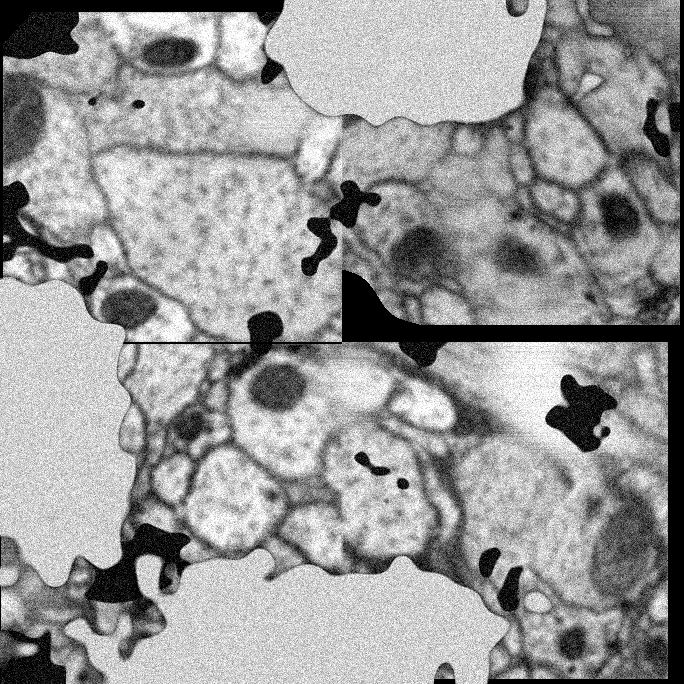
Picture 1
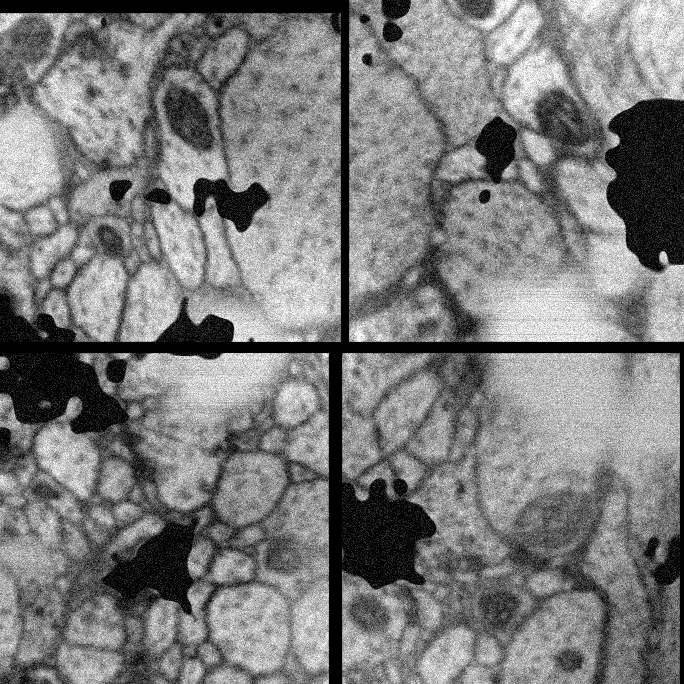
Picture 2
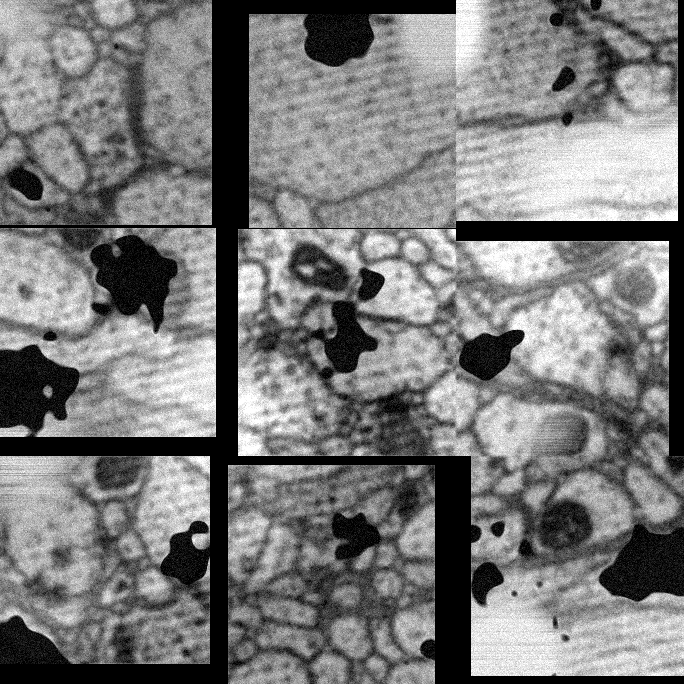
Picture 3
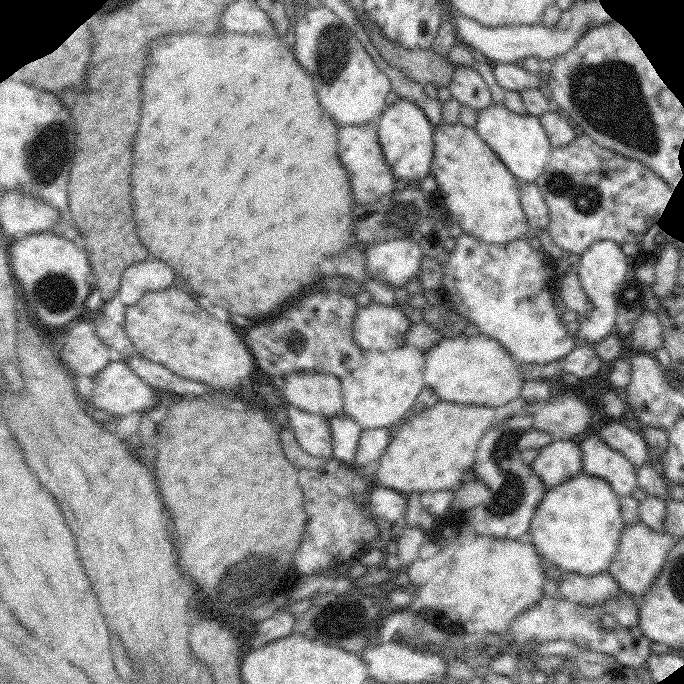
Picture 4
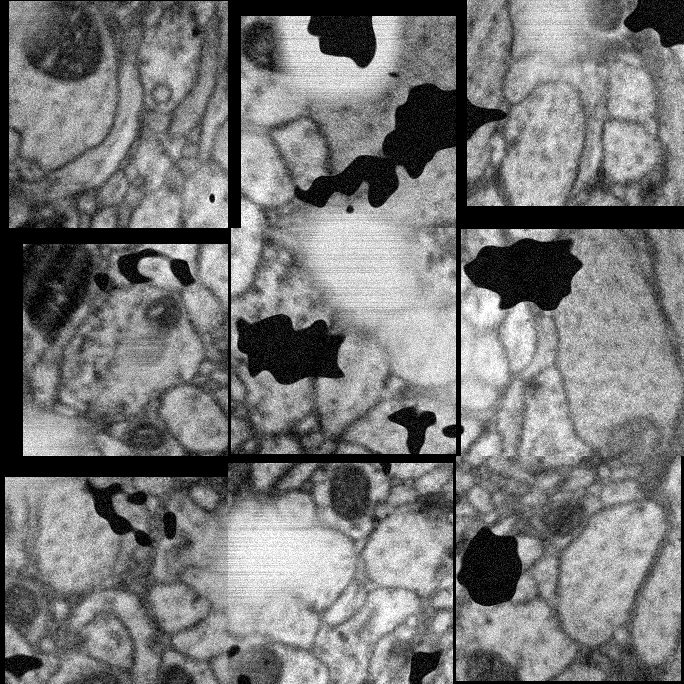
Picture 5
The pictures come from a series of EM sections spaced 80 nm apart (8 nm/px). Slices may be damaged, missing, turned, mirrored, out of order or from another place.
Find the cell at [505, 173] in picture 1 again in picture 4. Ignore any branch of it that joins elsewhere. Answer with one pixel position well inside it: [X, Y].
[510, 77]

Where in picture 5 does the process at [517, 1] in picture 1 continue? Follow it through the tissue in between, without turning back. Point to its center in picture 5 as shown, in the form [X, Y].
[250, 161]

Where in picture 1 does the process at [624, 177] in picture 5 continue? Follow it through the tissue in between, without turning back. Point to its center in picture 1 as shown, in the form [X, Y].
[425, 403]

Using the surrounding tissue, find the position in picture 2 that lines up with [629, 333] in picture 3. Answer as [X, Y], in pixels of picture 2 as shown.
[85, 39]

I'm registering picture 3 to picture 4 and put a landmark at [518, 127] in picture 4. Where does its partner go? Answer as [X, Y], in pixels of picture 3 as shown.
[407, 287]

